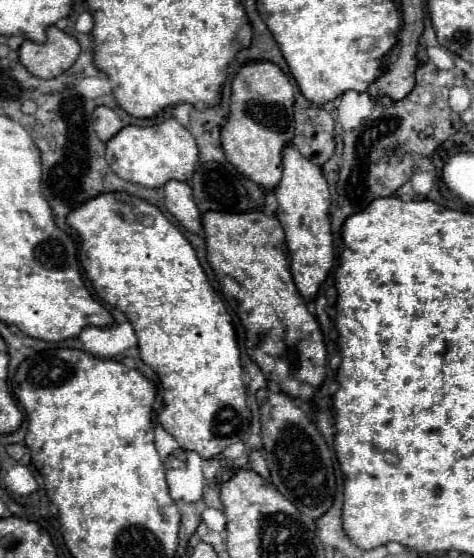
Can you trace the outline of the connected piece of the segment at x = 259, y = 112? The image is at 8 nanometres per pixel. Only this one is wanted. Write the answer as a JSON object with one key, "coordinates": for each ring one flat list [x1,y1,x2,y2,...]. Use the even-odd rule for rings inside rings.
{"coordinates":[[247,61,247,63,243,63,241,69,237,71,233,83,231,83,231,107,229,107,229,117,227,117,227,123,221,127,221,145,223,145,223,153,225,153,227,161,233,163,235,169,237,169,239,173,243,173,245,177,249,177,251,181,255,181,255,183,259,183,259,185,263,185,263,187,273,189,273,187,279,183,279,179,281,179,281,149,283,149,285,143,291,143,293,131,295,131,295,123,293,123,293,87,291,87,291,81,287,79,287,75,285,75,275,63,271,63,271,61]]}

